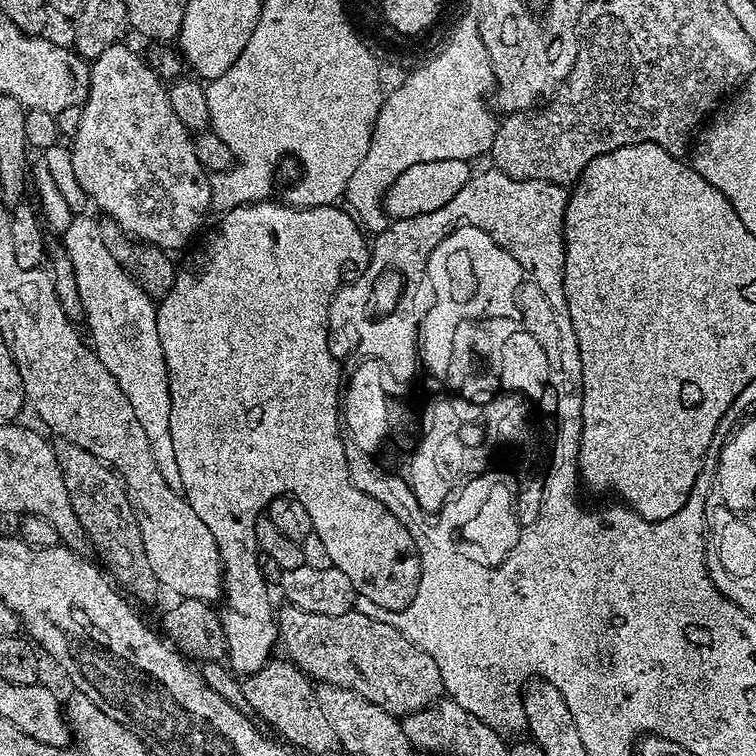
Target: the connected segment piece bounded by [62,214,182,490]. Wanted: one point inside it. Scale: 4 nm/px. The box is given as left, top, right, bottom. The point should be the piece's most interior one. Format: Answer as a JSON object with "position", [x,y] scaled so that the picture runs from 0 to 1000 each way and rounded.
{"position":[161,421]}

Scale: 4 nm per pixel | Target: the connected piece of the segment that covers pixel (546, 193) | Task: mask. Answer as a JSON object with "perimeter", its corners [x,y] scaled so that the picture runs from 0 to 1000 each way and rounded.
{"perimeter":[[[657,222],[626,233],[601,262],[590,267],[593,280],[614,280],[614,291],[640,296],[661,312],[661,319],[677,324],[683,337],[709,361],[721,384],[739,393],[746,384],[747,325],[746,288],[753,255],[745,245],[712,237],[680,237]]]}

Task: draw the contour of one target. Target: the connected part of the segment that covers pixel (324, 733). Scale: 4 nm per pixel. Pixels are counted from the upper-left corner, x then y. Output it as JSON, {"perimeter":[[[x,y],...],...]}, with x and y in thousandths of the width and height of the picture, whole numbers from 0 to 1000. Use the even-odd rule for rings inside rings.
{"perimeter":[[[356,872],[353,878],[348,878],[340,889],[333,890],[321,901],[320,914],[335,943],[345,954],[352,952],[357,962],[366,963],[372,968],[369,972],[393,992],[399,995],[401,992],[405,995],[446,993],[444,967],[442,960],[437,960],[431,944],[426,944],[426,934],[421,934],[414,901],[403,894],[402,888],[393,884],[385,873],[365,872]]]}

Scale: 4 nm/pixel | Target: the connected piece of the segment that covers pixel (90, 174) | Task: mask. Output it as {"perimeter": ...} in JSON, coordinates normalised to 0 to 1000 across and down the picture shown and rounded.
{"perimeter":[[[164,56],[148,58],[140,66],[135,66],[135,71],[130,71],[120,81],[119,119],[107,142],[107,161],[103,163],[103,169],[93,180],[93,185],[95,185],[95,188],[93,187],[93,197],[97,204],[98,226],[102,231],[99,245],[112,254],[123,271],[127,272],[128,270],[138,279],[136,284],[142,290],[153,291],[156,299],[161,299],[161,304],[169,308],[171,312],[192,323],[202,323],[205,328],[229,331],[228,328],[241,327],[269,299],[270,284],[278,280],[280,275],[278,229],[262,209],[255,176],[250,175],[246,167],[241,167],[241,156],[235,156],[235,151],[230,148],[230,140],[225,138],[218,107],[201,91],[201,86],[196,83],[187,70],[184,74],[177,65],[168,63],[167,60],[168,57]]]}

